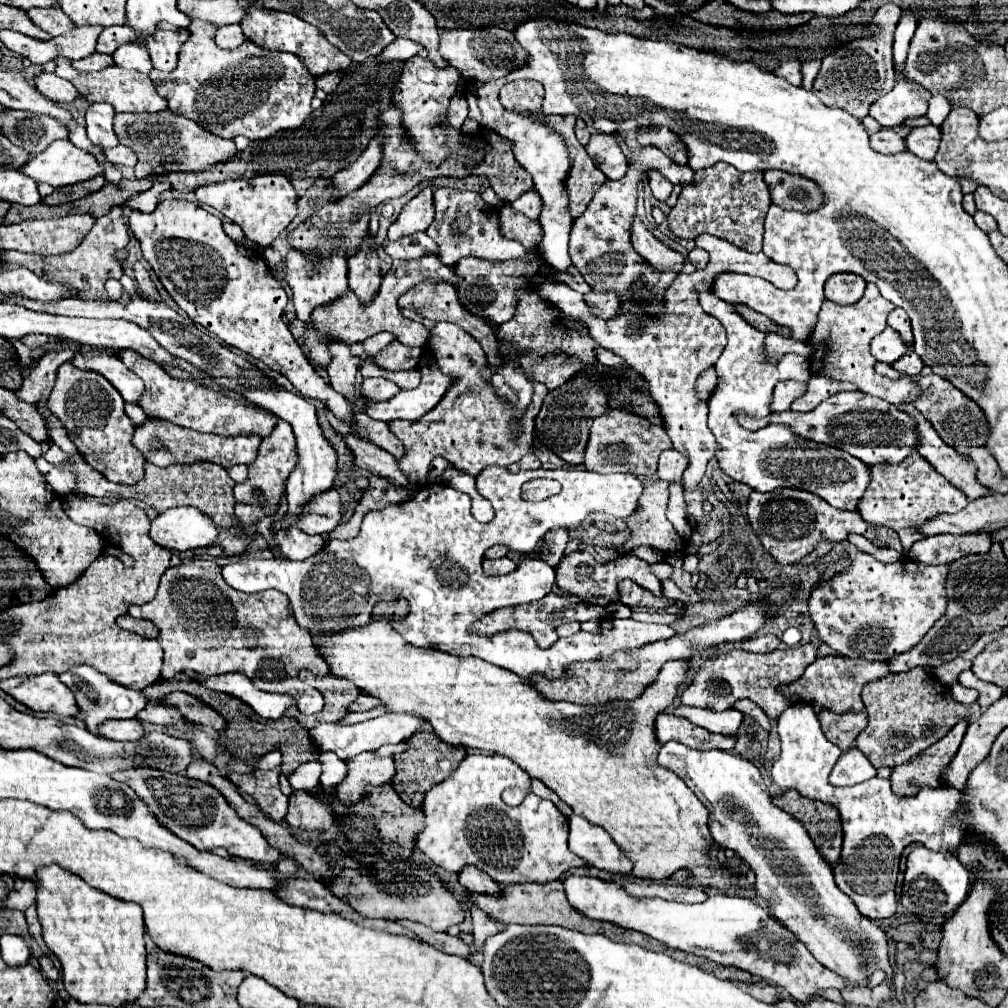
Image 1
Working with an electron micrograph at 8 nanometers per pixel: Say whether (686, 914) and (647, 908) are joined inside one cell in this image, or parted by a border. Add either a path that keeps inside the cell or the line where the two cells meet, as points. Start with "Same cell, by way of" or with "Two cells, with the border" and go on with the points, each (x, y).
Same cell, by way of (666, 913)

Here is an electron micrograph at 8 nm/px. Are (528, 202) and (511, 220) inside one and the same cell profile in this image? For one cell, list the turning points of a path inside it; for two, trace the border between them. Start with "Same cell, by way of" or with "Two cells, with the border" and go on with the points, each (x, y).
Two cells, with the border (510, 203), (517, 211), (520, 211), (521, 213), (523, 213), (523, 215), (526, 215), (529, 219), (532, 219), (533, 221), (539, 220)

